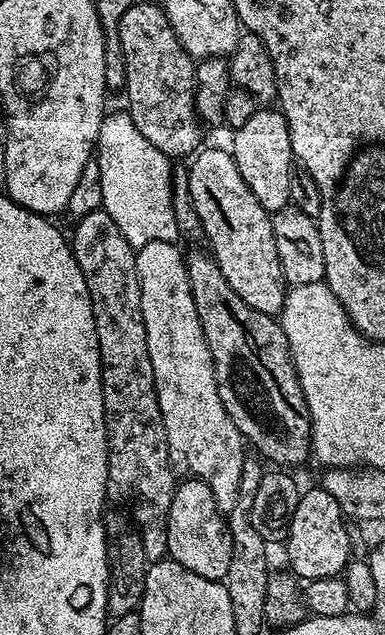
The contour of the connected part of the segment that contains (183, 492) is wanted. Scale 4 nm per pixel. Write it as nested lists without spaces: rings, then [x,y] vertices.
[[[184,477],[175,487],[173,504],[167,513],[167,553],[170,561],[205,576],[205,580],[223,582],[229,572],[233,544],[224,511],[217,508],[217,500],[209,484],[199,478]]]

